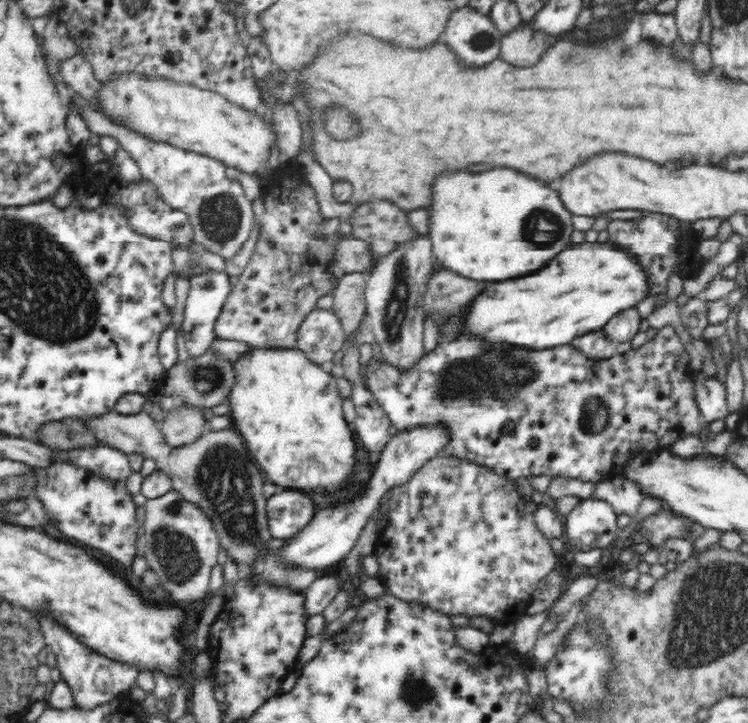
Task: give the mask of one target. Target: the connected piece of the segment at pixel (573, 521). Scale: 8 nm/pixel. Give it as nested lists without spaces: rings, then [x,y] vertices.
[[[586,499],[562,517],[563,532],[566,532],[568,544],[579,551],[607,549],[617,538],[617,518],[605,500]]]

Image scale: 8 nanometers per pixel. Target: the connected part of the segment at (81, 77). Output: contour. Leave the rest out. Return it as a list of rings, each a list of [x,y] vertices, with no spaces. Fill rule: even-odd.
[[[80,53],[64,61],[59,78],[66,82],[71,90],[79,92],[90,102],[95,98],[96,88],[100,86],[92,63]]]

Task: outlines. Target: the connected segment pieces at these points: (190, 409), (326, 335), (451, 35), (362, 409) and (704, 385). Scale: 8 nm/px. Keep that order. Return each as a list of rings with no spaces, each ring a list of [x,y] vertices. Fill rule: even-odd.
[[[176,403],[167,411],[159,427],[168,445],[181,447],[198,442],[208,432],[209,420],[202,408]]]
[[[315,308],[298,324],[294,348],[313,363],[326,367],[342,348],[345,338],[343,324],[335,313]]]
[[[467,5],[452,12],[440,41],[448,44],[466,64],[485,66],[500,58],[502,38],[488,13]]]
[[[364,382],[352,384],[351,390],[350,401],[356,411],[353,434],[366,450],[381,452],[391,436],[391,420]]]
[[[704,372],[695,374],[697,403],[706,423],[727,417],[731,410],[728,408],[727,390],[725,384],[716,376],[706,376]]]

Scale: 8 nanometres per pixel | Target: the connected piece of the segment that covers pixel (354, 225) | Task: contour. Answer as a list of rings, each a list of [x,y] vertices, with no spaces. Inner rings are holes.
[[[368,203],[367,205],[352,208],[357,213],[347,225],[346,231],[354,238],[363,239],[372,246],[371,252],[376,262],[380,257],[388,255],[388,252],[392,251],[396,244],[411,240],[410,238],[415,234],[412,227],[408,225],[408,221],[406,221],[406,211],[399,209],[394,204]]]

